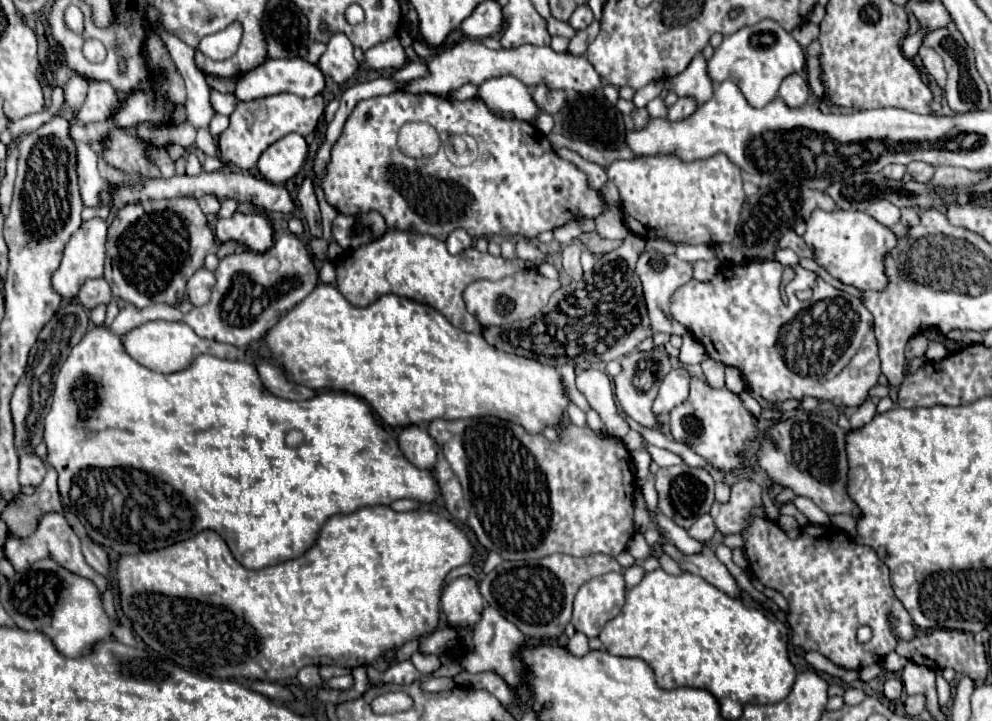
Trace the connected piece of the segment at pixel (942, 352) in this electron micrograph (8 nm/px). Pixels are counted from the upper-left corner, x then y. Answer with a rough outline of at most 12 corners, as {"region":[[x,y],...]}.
{"region":[[937,341],[929,343],[925,357],[937,362],[949,354]]}

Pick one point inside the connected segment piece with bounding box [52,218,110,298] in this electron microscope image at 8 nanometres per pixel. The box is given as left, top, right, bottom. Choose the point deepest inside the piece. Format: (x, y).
(85, 255)

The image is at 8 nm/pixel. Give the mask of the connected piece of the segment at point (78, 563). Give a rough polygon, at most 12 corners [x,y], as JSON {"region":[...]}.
{"region":[[50,512],[28,538],[8,536],[16,570],[52,558],[106,592],[106,578],[84,560],[62,512]]}

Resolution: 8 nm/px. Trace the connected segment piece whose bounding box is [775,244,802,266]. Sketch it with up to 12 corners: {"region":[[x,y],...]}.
{"region":[[792,248],[775,251],[775,259],[783,265],[794,266],[802,258]]}

